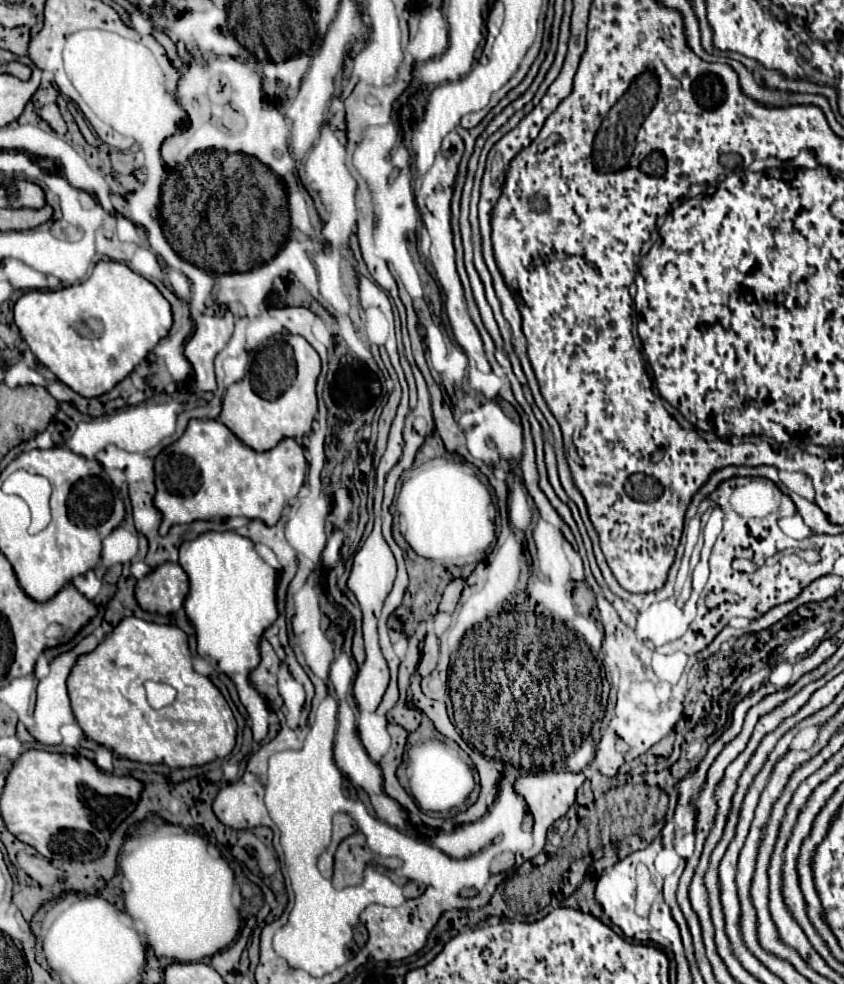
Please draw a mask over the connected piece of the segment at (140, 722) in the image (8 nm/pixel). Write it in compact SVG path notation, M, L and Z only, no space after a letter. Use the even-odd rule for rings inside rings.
M124 618L92 654L78 658L68 678L68 692L74 716L84 734L94 742L114 750L122 758L148 764L166 764L170 768L186 768L224 758L234 748L236 720L232 716L232 710L222 692L212 684L212 680L192 668L188 638L176 626L154 624L140 618ZM146 680L166 682L176 688L176 700L170 706L154 710L146 700Z

